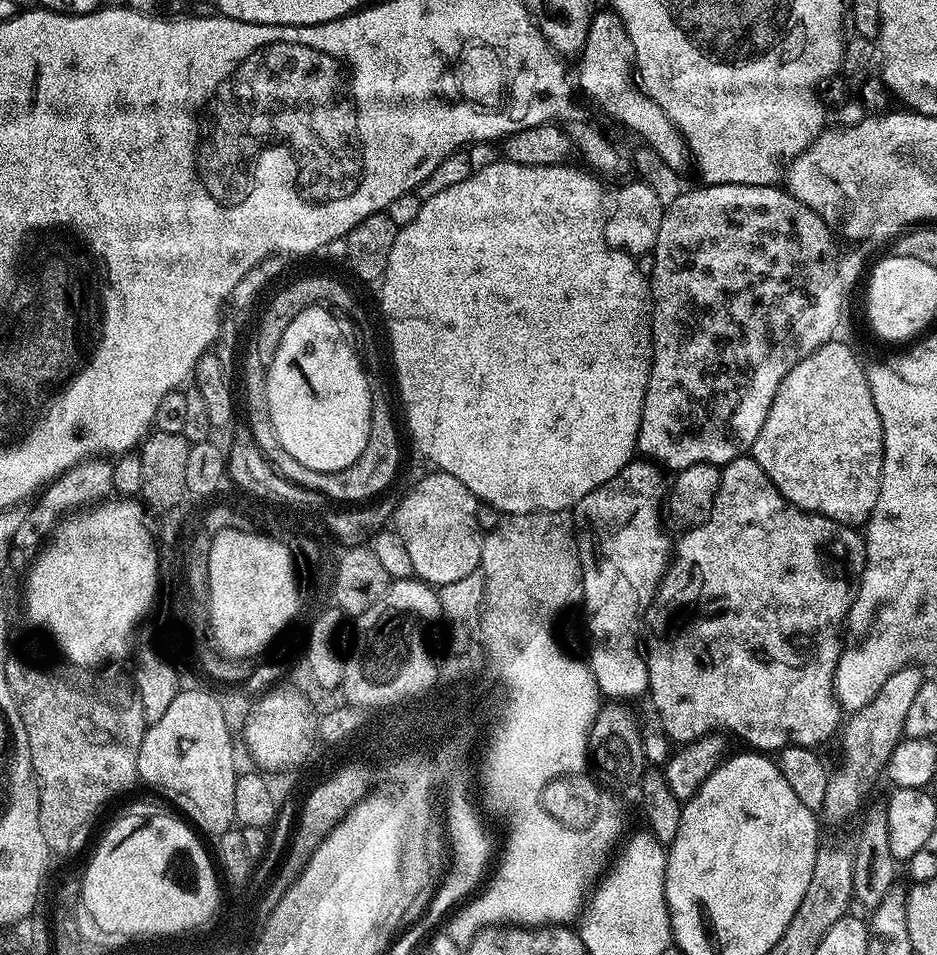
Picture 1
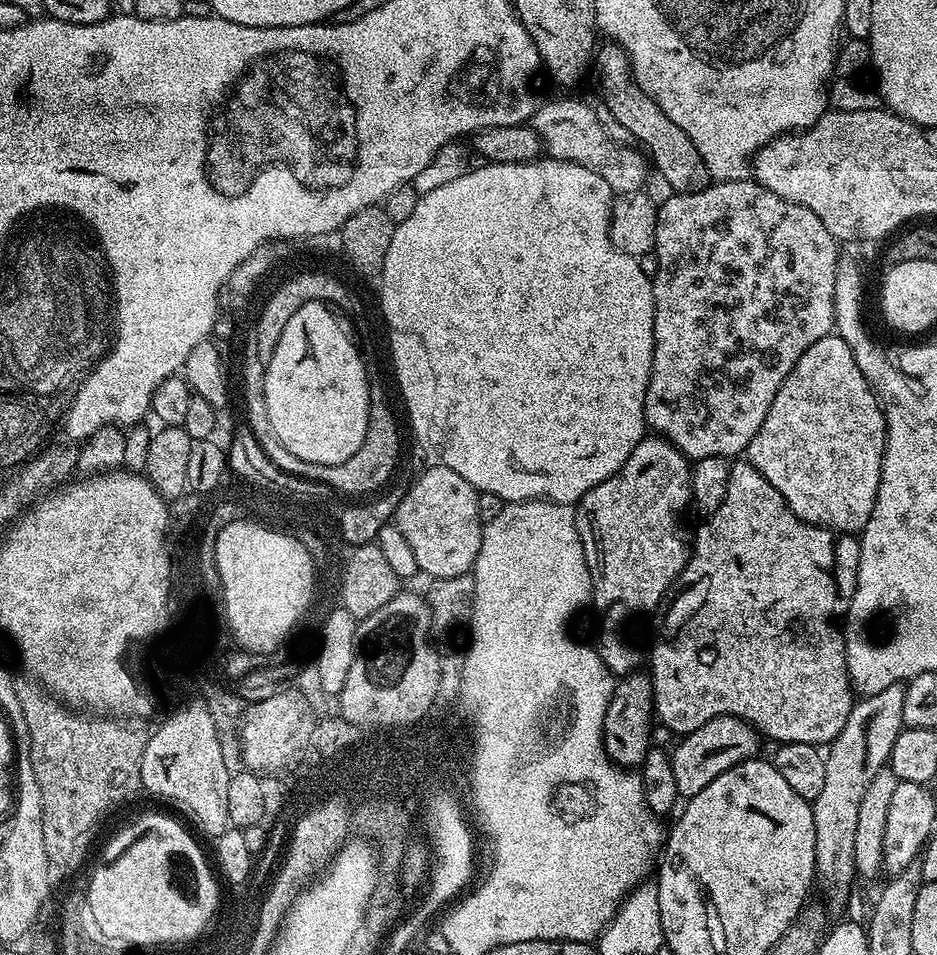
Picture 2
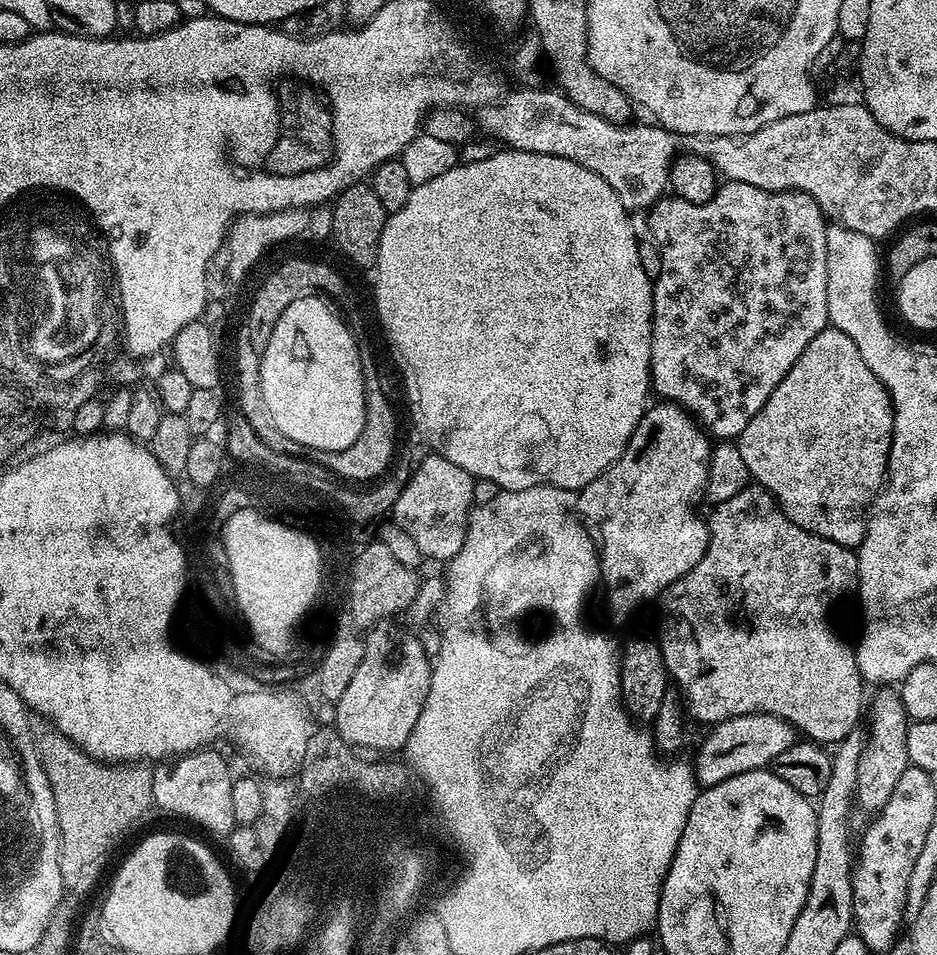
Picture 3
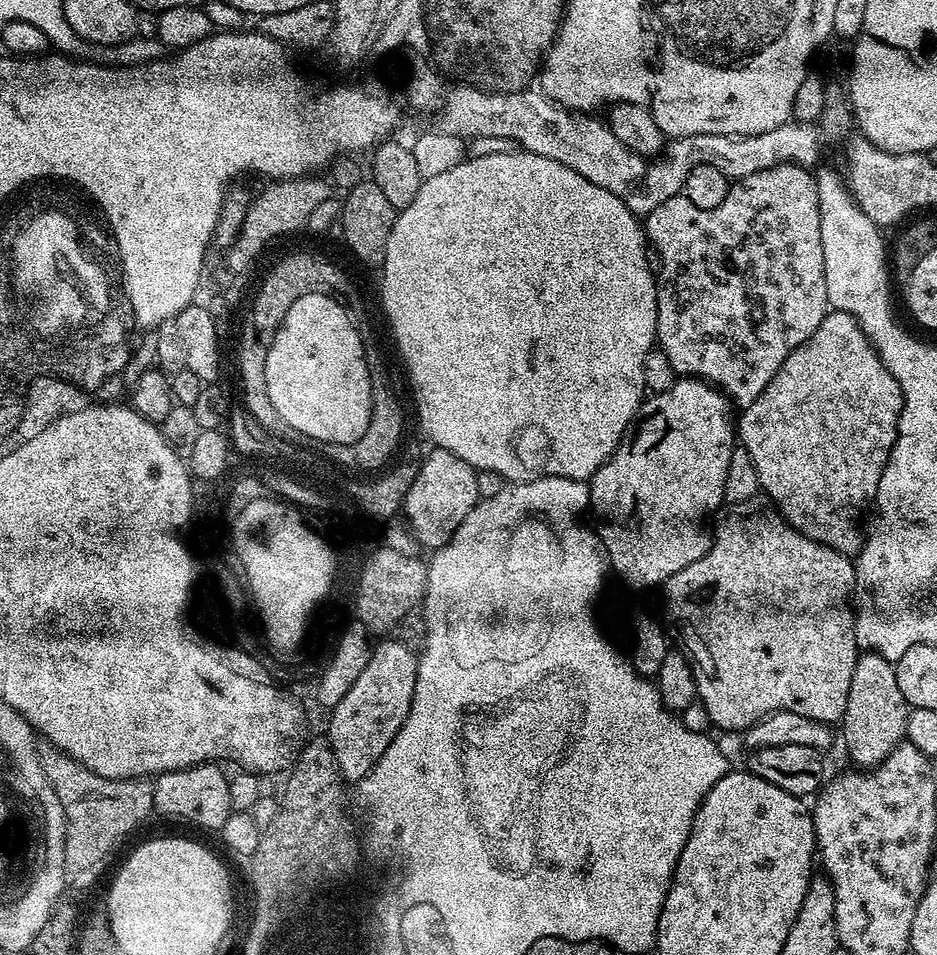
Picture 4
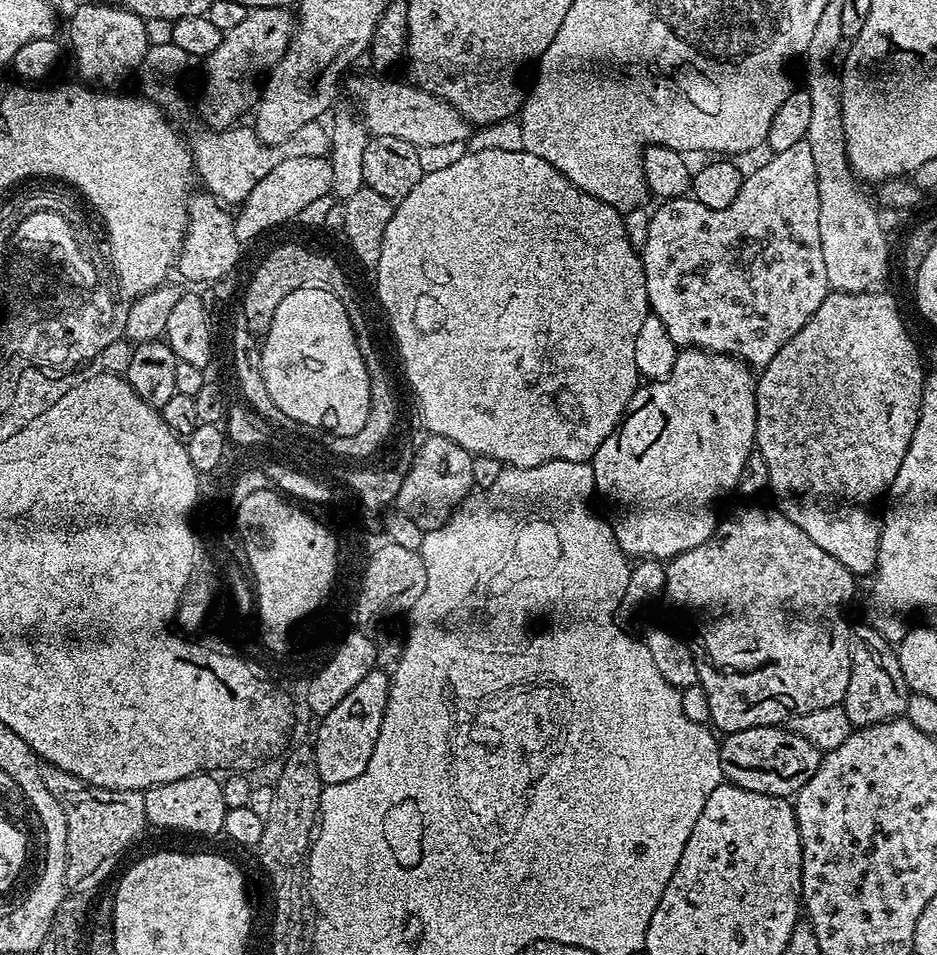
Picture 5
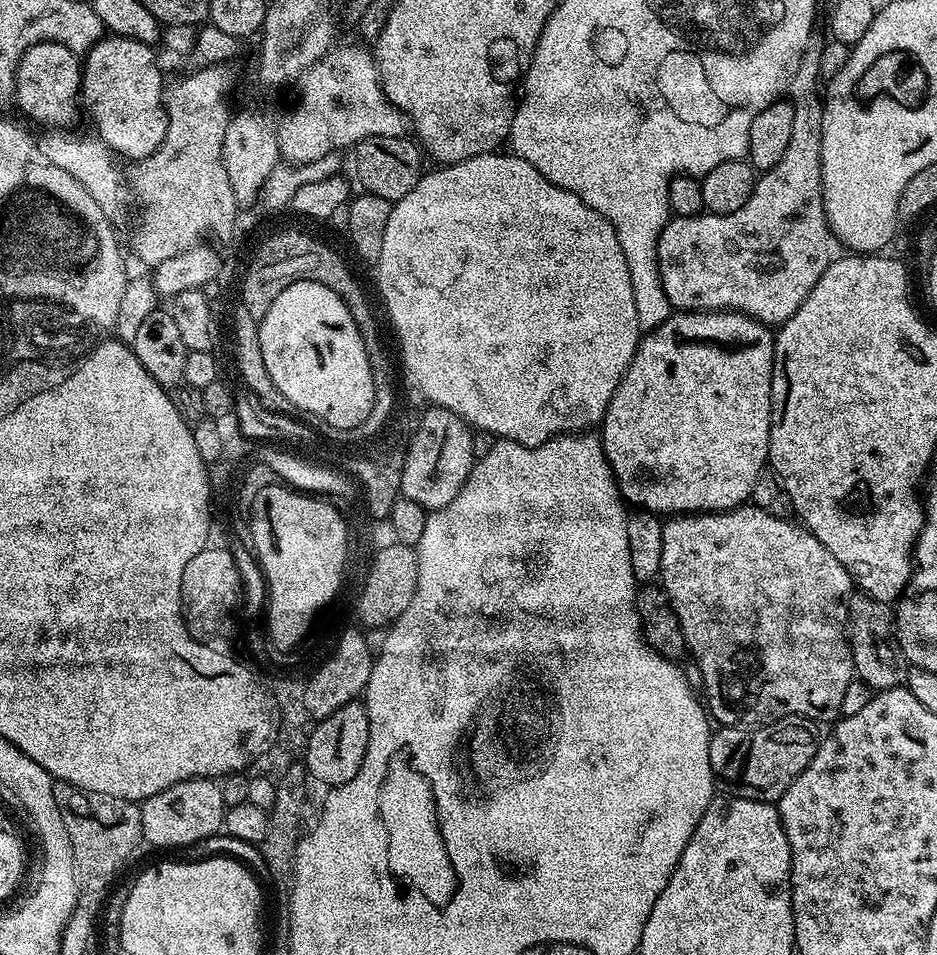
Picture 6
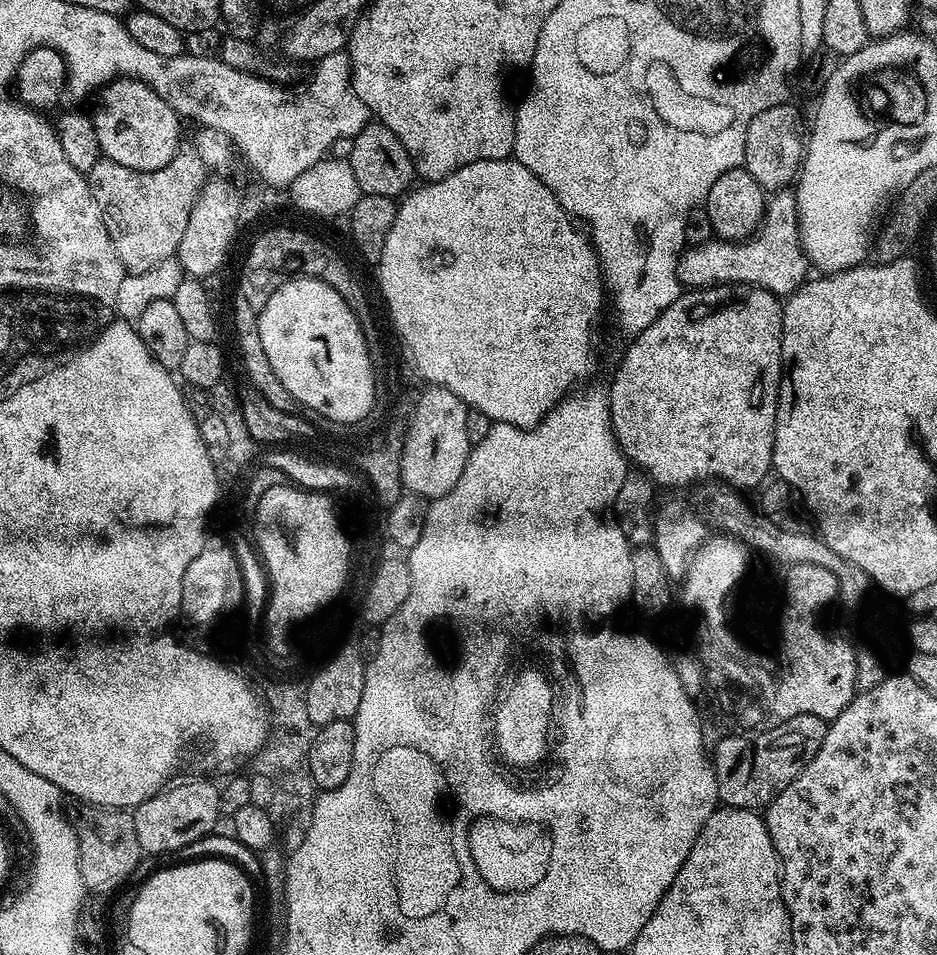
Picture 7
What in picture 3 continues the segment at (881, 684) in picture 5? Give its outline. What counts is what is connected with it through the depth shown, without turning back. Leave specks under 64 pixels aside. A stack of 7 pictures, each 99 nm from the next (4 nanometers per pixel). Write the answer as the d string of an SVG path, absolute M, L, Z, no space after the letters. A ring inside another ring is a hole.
M880 686L871 693L870 703L866 708L866 739L864 749L858 758L858 782L856 783L855 803L867 814L878 814L893 793L898 778L902 776L908 763L906 734L910 718L900 701L900 693L895 687Z

